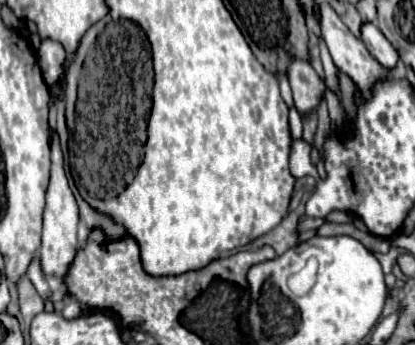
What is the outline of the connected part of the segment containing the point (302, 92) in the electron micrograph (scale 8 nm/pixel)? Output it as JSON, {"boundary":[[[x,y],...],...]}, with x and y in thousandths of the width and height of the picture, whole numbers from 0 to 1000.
{"boundary":[[[706,177],[696,188],[696,241],[711,281],[711,316],[740,339],[769,310],[783,281],[783,241],[740,177]]]}

